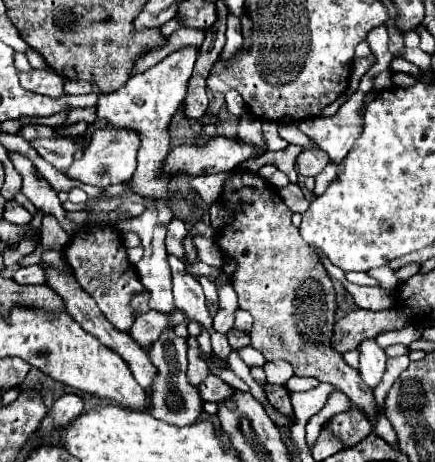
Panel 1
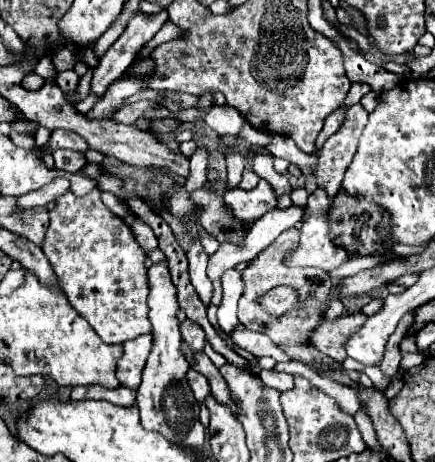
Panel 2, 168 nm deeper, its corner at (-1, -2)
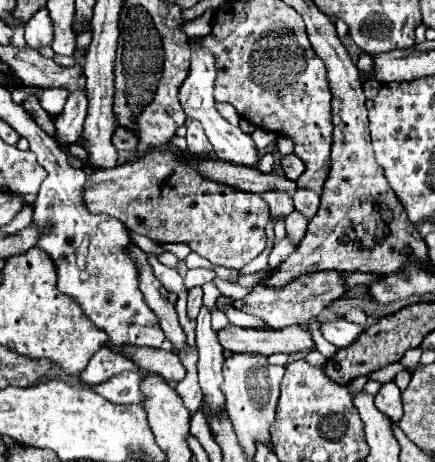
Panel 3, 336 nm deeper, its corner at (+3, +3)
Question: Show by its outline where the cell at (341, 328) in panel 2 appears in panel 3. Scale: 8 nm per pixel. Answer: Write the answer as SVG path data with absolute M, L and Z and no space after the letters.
M226 326L218 332L218 340L226 352L256 352L256 354L276 354L276 352L304 352L314 348L314 340L310 330L292 326L284 330L254 330L254 328L238 328Z

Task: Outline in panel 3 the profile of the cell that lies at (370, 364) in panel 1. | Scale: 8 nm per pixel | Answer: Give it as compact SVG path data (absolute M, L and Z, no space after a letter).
M344 318L338 320L320 320L320 332L322 336L334 344L336 348L346 348L348 344L352 344L352 340L356 340L356 336L362 332L364 328L358 324L352 324Z

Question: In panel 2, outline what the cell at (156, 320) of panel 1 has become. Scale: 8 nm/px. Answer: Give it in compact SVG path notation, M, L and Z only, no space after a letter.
M150 333L138 335L136 339L124 343L124 357L120 359L120 365L116 369L116 377L124 387L138 389L140 375L146 365L150 349L152 349L152 335Z

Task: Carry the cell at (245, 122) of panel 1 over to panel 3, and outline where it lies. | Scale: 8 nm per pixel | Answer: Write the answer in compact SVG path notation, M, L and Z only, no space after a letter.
M266 192L266 194L262 194L262 198L268 202L274 222L280 220L280 218L286 218L294 210L292 198L290 196L280 196L280 192Z

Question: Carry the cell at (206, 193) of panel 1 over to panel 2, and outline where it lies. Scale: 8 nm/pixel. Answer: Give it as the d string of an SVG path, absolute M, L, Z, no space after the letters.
M228 153L226 157L228 157L226 165L228 165L228 173L230 173L228 179L226 179L226 189L234 189L234 187L238 187L240 177L242 177L244 159L240 159L240 157L244 157L244 155L240 155L240 153Z

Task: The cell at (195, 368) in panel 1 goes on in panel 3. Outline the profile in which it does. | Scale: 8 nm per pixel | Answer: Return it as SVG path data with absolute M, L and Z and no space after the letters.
M196 286L196 288L192 288L188 292L188 316L196 318L198 312L200 312L200 308L202 308L202 288Z

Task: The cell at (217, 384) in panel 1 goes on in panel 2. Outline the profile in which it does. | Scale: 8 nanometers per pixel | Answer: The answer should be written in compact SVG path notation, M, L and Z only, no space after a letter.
M190 369L190 371L188 371L188 383L190 383L190 389L194 391L194 397L198 399L198 403L204 403L206 397L210 395L210 385L208 385L206 377L200 375L198 371Z

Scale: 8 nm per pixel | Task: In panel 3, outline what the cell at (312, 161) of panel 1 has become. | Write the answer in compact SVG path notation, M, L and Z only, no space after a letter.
M296 190L294 194L294 208L304 214L308 220L316 214L318 210L318 202L320 202L320 196L316 196L312 190Z

